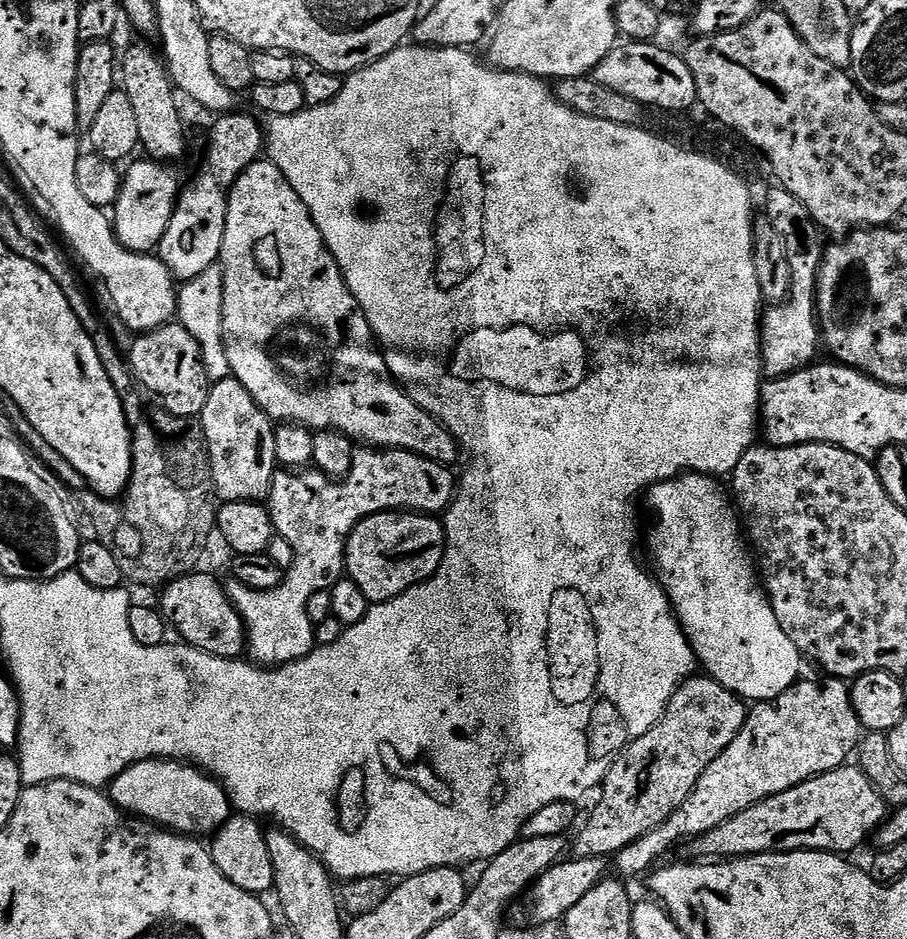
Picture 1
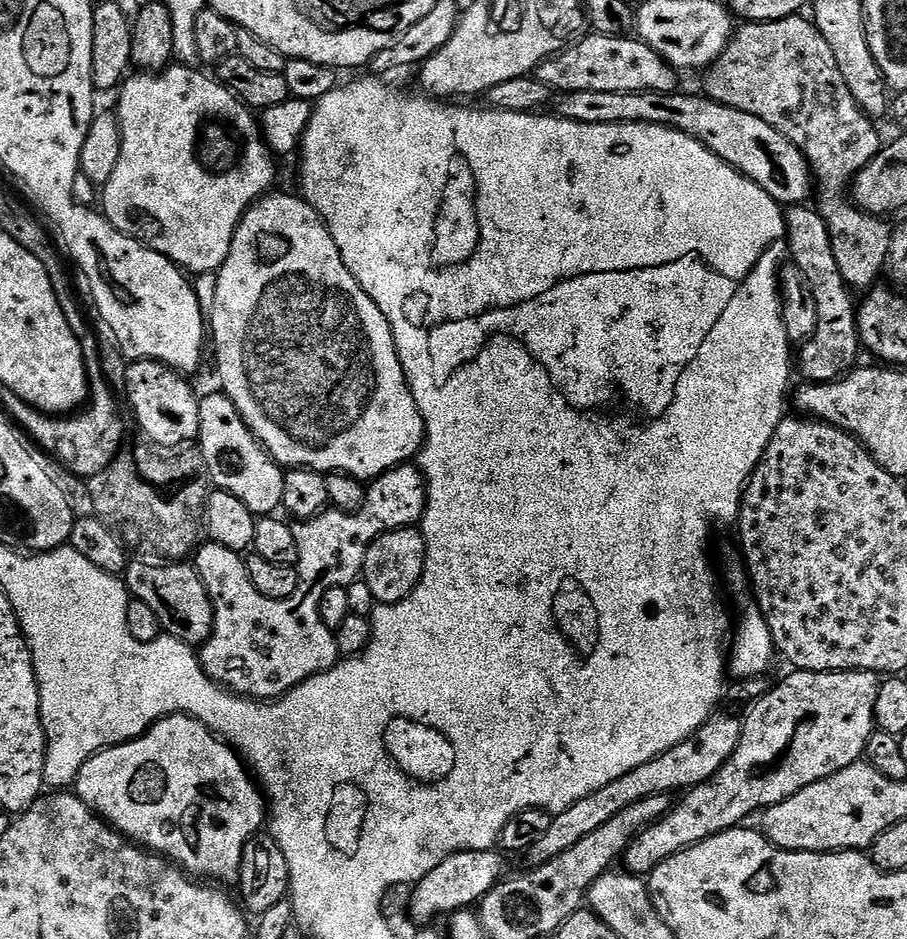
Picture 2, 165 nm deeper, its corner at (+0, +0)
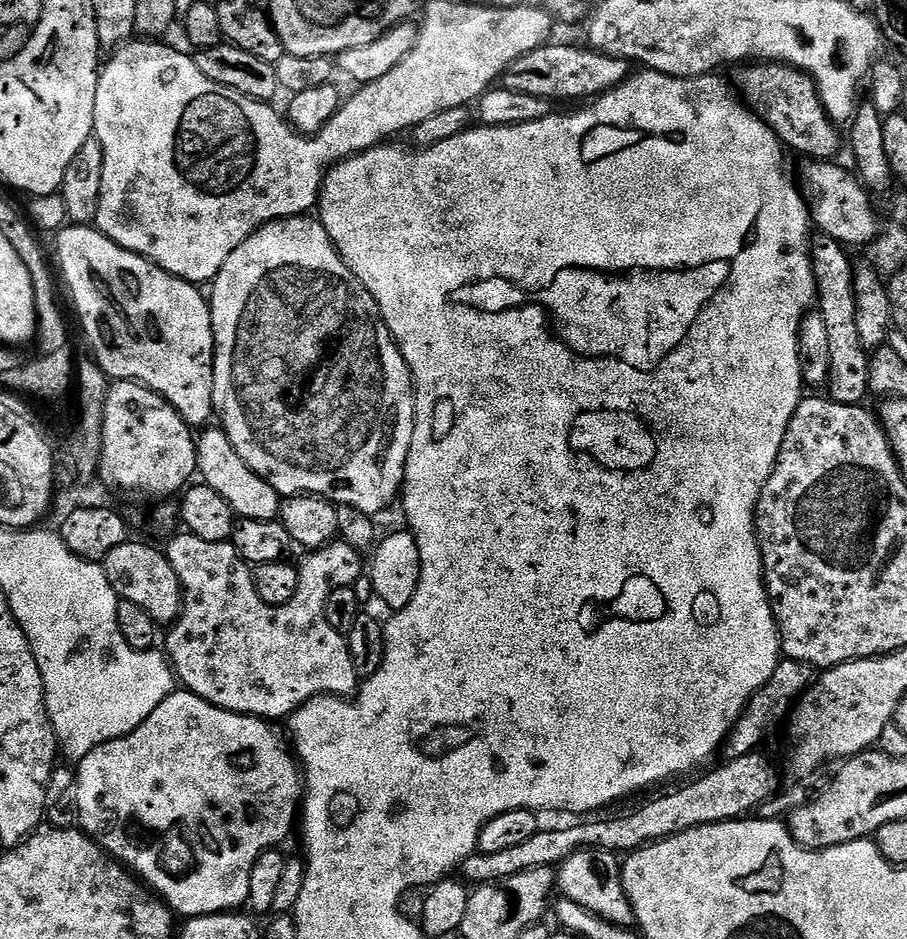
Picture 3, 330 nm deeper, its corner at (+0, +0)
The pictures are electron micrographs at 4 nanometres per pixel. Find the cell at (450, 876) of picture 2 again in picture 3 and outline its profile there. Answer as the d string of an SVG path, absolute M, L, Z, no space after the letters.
M755 751L749 756L721 763L721 768L706 773L701 780L696 780L677 792L668 792L657 800L648 800L641 808L636 808L625 816L612 816L609 820L592 818L589 819L592 820L589 824L572 824L569 828L552 828L549 832L548 829L541 830L534 834L534 838L522 842L522 846L498 850L498 854L477 851L476 855L464 860L463 879L468 882L476 880L477 885L491 884L493 880L505 880L514 874L522 874L522 870L559 866L566 858L581 850L631 854L646 844L677 836L700 824L721 824L723 820L747 817L751 808L766 803L780 788L780 776L776 773L775 766L760 755L759 751Z

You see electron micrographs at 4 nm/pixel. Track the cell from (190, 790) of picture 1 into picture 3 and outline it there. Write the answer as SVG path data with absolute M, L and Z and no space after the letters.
M177 690L169 694L169 696L161 702L158 710L154 710L154 714L150 714L150 718L146 718L146 722L142 722L142 726L138 726L128 736L122 738L114 738L110 742L98 745L94 750L90 750L90 754L86 754L86 758L78 761L80 768L76 772L76 812L80 815L78 821L79 827L87 832L113 860L124 865L125 868L131 870L159 899L163 900L177 917L191 918L193 916L213 916L219 912L234 912L243 909L248 903L248 895L250 894L250 870L254 870L254 862L258 862L258 858L264 852L270 852L281 847L280 843L287 838L292 832L292 827L297 827L298 813L302 808L302 797L304 795L305 785L302 783L302 768L298 763L297 757L294 755L293 749L287 743L280 741L280 736L275 732L273 725L269 721L258 716L244 716L241 712L228 712L225 708L214 706L210 702L206 702L201 696L196 696L193 692L187 690Z

